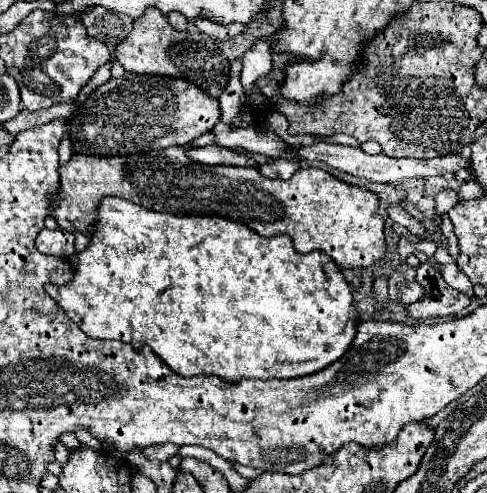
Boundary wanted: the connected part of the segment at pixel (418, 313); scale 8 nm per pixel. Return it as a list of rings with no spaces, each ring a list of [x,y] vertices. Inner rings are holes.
[[[418,251],[414,254],[421,261],[417,267],[417,283],[427,291],[417,303],[405,307],[407,315],[413,319],[445,319],[463,311],[471,299],[449,287],[439,271],[427,261],[426,255]]]

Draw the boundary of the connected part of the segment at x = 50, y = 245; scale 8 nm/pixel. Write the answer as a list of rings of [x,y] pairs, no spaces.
[[[43,229],[37,235],[37,249],[41,253],[45,253],[45,255],[69,257],[69,255],[75,253],[73,241],[75,241],[75,237],[69,231],[63,231],[63,229],[55,229],[55,231]]]

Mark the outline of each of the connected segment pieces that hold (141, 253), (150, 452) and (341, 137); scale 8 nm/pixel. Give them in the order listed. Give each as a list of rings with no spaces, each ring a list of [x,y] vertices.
[[[105,195],[97,207],[97,221],[93,231],[87,235],[89,245],[77,253],[77,265],[73,271],[73,279],[65,285],[45,285],[45,291],[65,309],[65,313],[91,337],[95,339],[119,339],[125,343],[133,343],[137,349],[141,345],[149,345],[177,375],[195,377],[195,375],[217,375],[225,381],[239,381],[243,377],[251,379],[273,379],[273,377],[303,377],[325,369],[329,363],[339,359],[347,345],[351,345],[357,331],[357,313],[353,309],[351,289],[341,275],[339,267],[331,261],[327,253],[313,251],[301,255],[293,249],[289,235],[263,237],[257,235],[243,223],[231,221],[219,215],[167,215],[145,209],[121,197]]]
[[[167,443],[167,445],[151,445],[147,449],[143,449],[143,455],[147,459],[157,459],[157,461],[167,461],[171,455],[177,453],[179,447],[175,447],[173,443]]]
[[[337,134],[337,135],[332,135],[330,137],[325,137],[323,139],[319,139],[318,141],[325,141],[328,143],[337,143],[337,144],[342,144],[342,145],[349,145],[352,147],[359,147],[361,144],[352,136],[345,135],[345,134]]]

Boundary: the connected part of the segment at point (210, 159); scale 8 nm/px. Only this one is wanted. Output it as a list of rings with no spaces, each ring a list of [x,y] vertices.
[[[207,145],[207,147],[189,147],[185,149],[189,159],[195,159],[203,165],[239,165],[239,167],[257,167],[257,161],[249,155],[241,155],[233,149]]]

